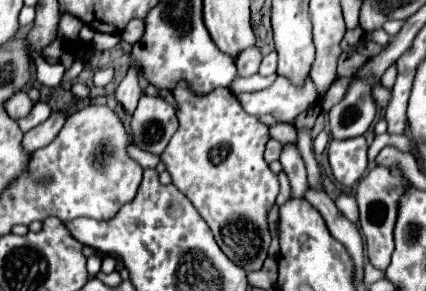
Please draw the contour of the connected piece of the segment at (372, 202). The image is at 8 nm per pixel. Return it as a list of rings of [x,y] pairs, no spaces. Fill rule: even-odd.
[[[376,166],[374,170],[370,170],[368,176],[364,176],[358,182],[358,188],[356,188],[356,200],[358,200],[358,206],[360,206],[360,230],[362,230],[362,236],[366,240],[368,258],[370,258],[372,266],[378,268],[378,270],[386,270],[390,266],[390,256],[392,256],[392,250],[394,250],[392,228],[394,228],[394,222],[396,222],[398,198],[402,196],[404,186],[406,186],[404,178],[392,176],[390,170],[384,168],[384,166]]]

